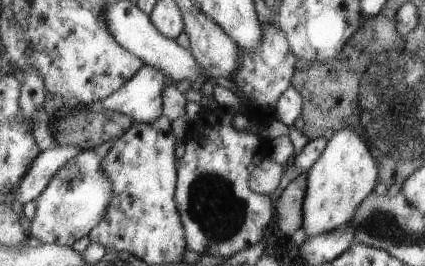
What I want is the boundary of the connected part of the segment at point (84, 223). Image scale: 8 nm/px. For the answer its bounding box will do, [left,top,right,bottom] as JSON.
[28,148,115,246]

